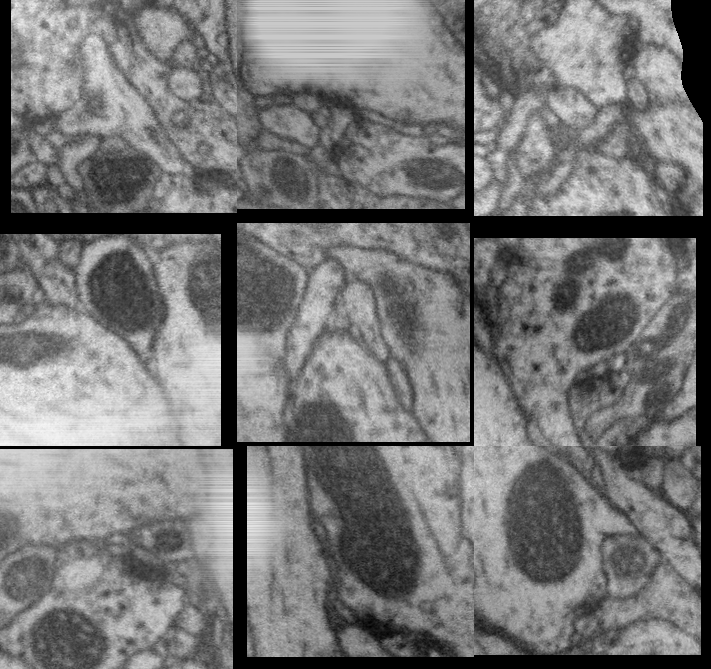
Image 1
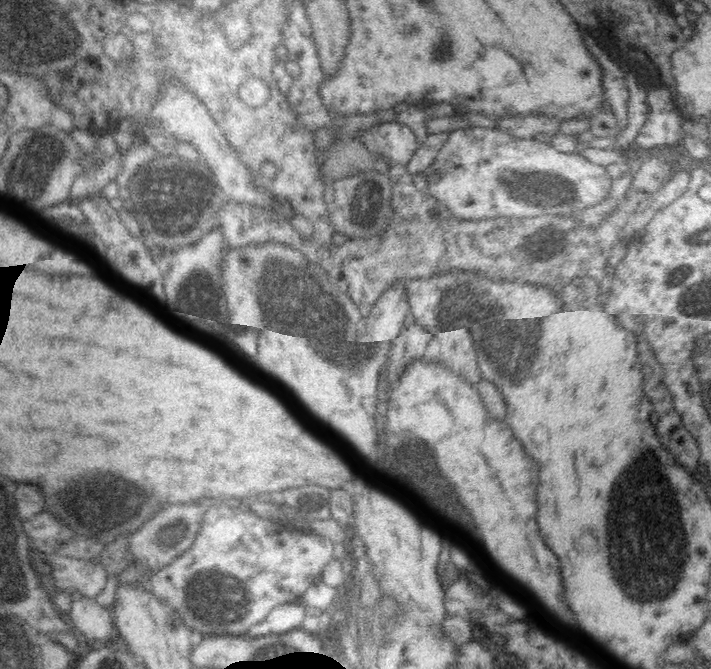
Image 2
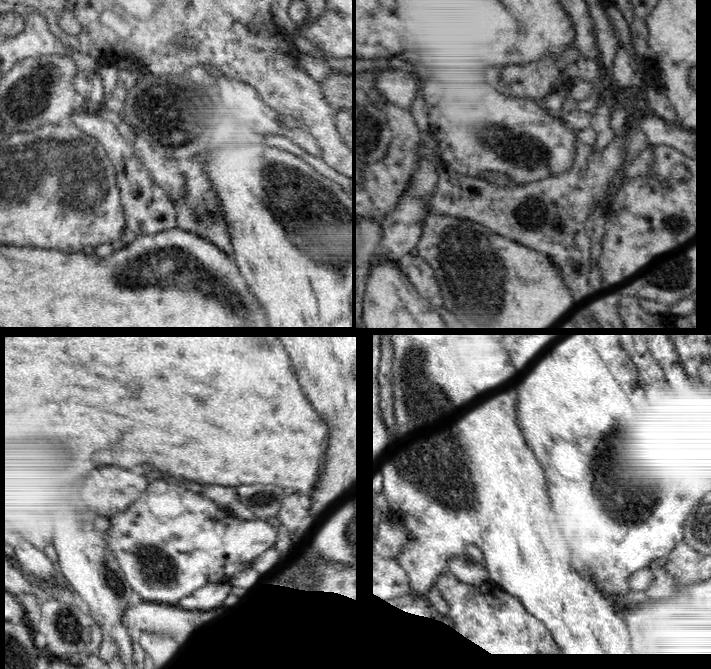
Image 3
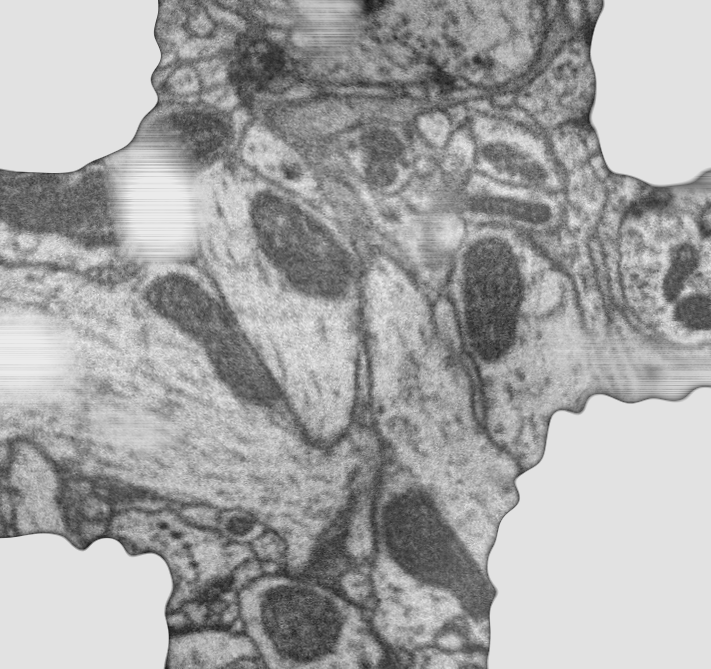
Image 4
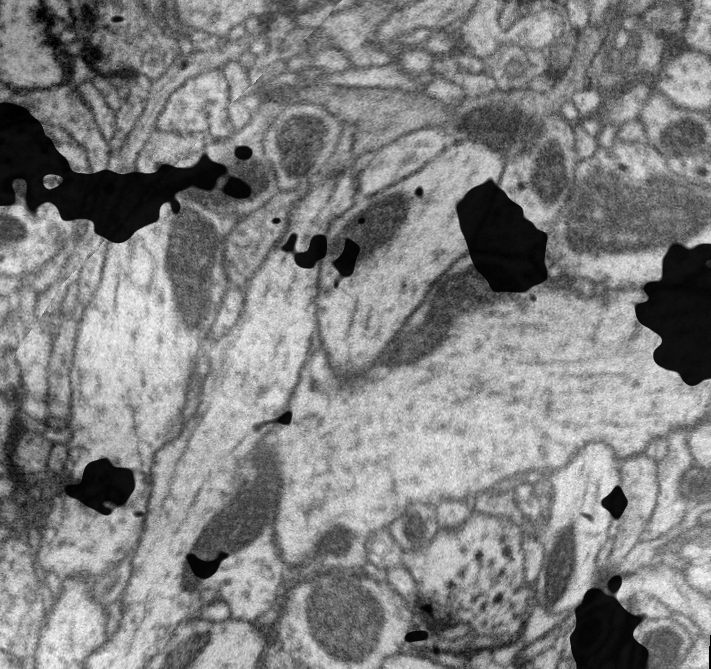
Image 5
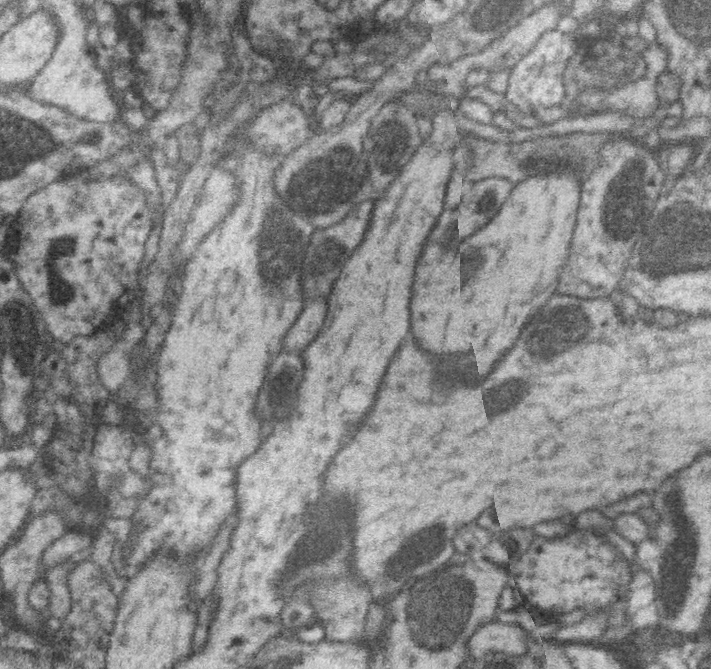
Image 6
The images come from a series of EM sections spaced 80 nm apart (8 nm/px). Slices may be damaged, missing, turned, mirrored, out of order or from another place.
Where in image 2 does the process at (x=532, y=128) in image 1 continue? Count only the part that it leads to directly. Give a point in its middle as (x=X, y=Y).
(x=418, y=241)

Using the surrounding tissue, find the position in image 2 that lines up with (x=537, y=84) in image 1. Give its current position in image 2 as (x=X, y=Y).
(x=670, y=103)

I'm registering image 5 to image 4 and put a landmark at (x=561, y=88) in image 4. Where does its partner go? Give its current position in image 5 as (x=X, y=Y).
(x=141, y=44)

